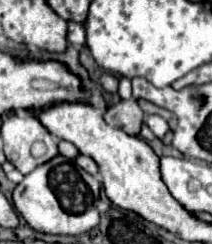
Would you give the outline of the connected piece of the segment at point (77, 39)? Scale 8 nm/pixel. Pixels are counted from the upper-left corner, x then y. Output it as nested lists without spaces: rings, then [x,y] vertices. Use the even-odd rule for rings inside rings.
[[[76,22],[68,23],[68,42],[72,45],[83,45],[86,42],[86,31],[83,24]]]

